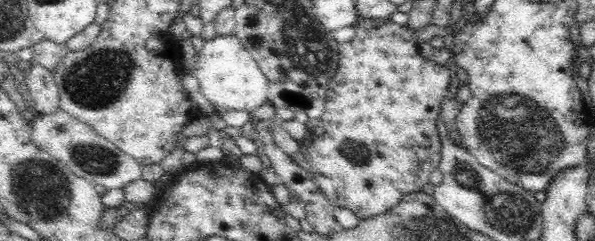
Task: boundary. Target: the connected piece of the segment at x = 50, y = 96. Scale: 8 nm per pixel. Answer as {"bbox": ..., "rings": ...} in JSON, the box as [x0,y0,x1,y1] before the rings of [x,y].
{"bbox":[26,62,60,114],"rings":[[[32,62],[27,70],[26,86],[29,87],[29,99],[37,113],[50,114],[60,108],[59,86],[54,72],[42,64]]]}

